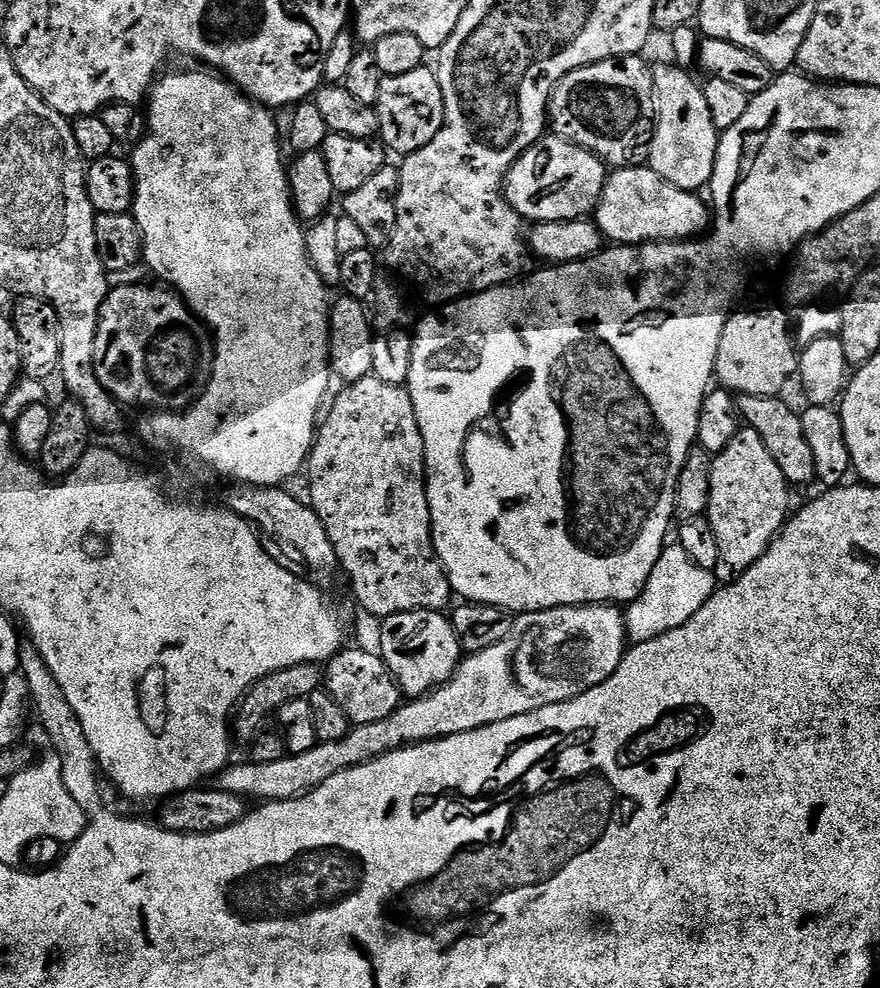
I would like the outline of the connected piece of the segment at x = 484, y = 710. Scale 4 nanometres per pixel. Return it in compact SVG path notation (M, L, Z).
M609 603L578 604L570 608L521 612L513 619L510 634L506 634L502 642L481 652L465 655L456 667L455 674L447 682L433 692L401 703L400 707L394 710L394 714L390 714L390 718L382 718L382 722L349 727L346 738L338 738L338 742L318 742L314 750L306 750L306 754L293 756L285 754L278 758L278 762L229 763L218 777L218 786L223 792L238 794L252 802L293 800L322 786L326 778L334 778L334 774L359 764L369 764L371 760L385 756L387 752L422 744L425 740L440 740L444 736L462 734L475 728L490 726L494 722L502 722L506 718L514 718L518 714L530 714L530 710L542 710L542 706L573 700L586 690L606 682L606 678L610 678L610 674L614 674L614 670L618 670L618 666L623 662L625 651L630 644L624 615L619 607Z

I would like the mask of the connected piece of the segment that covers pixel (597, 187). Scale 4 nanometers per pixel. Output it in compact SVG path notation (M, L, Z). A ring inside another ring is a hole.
M548 134L516 159L504 180L504 197L508 205L528 222L545 224L578 220L595 213L609 175L604 161L593 152L587 152L582 146L560 136Z

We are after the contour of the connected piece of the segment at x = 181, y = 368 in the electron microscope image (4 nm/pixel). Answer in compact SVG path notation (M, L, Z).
M124 284L121 288L113 287L104 299L100 307L100 321L98 322L98 334L96 335L96 373L98 382L102 382L104 389L111 394L114 400L120 401L121 405L141 404L144 410L163 410L166 412L180 412L181 410L196 403L208 380L212 376L212 358L214 355L214 341L212 333L208 331L203 320L176 295L175 292L164 286L151 288L148 284Z

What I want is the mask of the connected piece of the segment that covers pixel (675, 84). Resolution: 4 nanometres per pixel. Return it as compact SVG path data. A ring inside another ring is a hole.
M672 62L652 68L654 131L647 163L666 178L666 182L687 192L696 192L712 179L718 133L710 118L710 106L706 106L703 87L696 85L688 75L685 69Z

